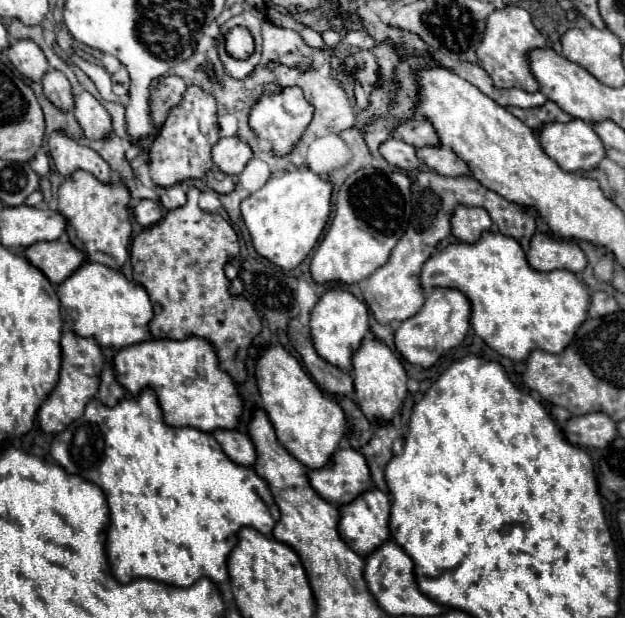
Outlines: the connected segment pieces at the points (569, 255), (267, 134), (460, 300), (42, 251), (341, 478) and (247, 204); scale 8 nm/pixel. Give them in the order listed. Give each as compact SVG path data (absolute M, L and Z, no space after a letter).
M539 232L531 238L527 260L535 270L541 272L559 268L571 272L583 272L583 268L587 266L587 258L575 242L563 238L551 238L549 234L539 234Z
M283 88L279 94L265 94L261 96L259 102L253 104L249 114L249 126L261 140L269 140L273 144L273 152L277 156L283 156L301 138L311 118L313 118L313 106L303 98L303 92L299 88Z
M433 288L429 290L423 308L415 316L401 322L399 330L395 332L395 348L407 362L429 368L437 362L441 354L457 346L465 338L469 330L469 316L471 316L471 304L461 290Z
M53 240L53 242L37 242L23 250L23 256L43 270L43 274L59 286L65 278L69 278L79 266L87 262L87 256L75 248L69 240Z
M339 448L325 468L309 472L313 490L327 502L343 506L373 488L365 458L353 448Z
M307 166L287 170L281 176L271 176L263 188L241 202L241 214L255 250L283 270L297 268L313 250L329 220L331 190L331 182Z

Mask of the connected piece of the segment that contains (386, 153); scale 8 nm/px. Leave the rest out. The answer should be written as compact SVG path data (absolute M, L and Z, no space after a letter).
M389 138L379 146L379 154L401 170L417 170L421 166L419 158L415 158L415 148L407 142L399 142L397 138Z

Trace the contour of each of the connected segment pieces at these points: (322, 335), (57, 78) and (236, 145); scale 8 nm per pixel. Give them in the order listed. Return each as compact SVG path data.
M329 288L323 292L323 296L317 300L315 308L311 310L311 338L317 354L331 362L333 366L339 366L341 370L351 368L351 350L363 342L367 330L369 330L369 312L365 302L355 298L351 292L345 292L341 288Z
M47 70L43 80L43 94L61 110L71 110L73 108L73 94L71 94L71 84L67 76L59 70Z
M221 138L213 146L213 162L225 174L241 174L247 162L253 158L253 150L239 138Z

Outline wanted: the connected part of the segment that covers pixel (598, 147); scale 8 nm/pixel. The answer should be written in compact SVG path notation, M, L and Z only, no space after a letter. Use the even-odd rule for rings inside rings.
M571 120L567 124L563 122L551 122L539 132L539 142L543 150L565 170L565 172L579 172L579 170L595 170L605 156L605 146L601 138L595 134L593 126L583 120Z

